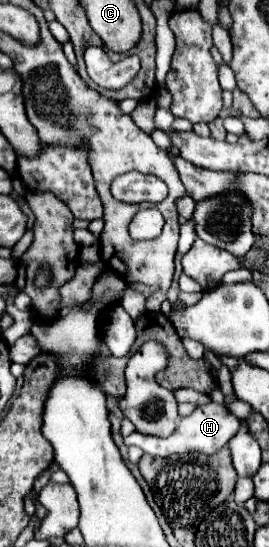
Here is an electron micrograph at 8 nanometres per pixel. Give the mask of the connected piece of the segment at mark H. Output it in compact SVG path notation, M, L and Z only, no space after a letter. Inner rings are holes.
M210 402L210 404L198 406L190 416L186 416L180 422L180 426L176 428L176 432L168 438L156 438L156 436L132 432L130 436L124 438L124 444L138 446L138 448L142 448L142 452L146 452L154 458L176 458L178 460L178 458L188 458L188 454L194 454L194 452L212 456L228 444L228 440L238 432L238 428L240 428L240 420L232 412L228 412L224 404Z

